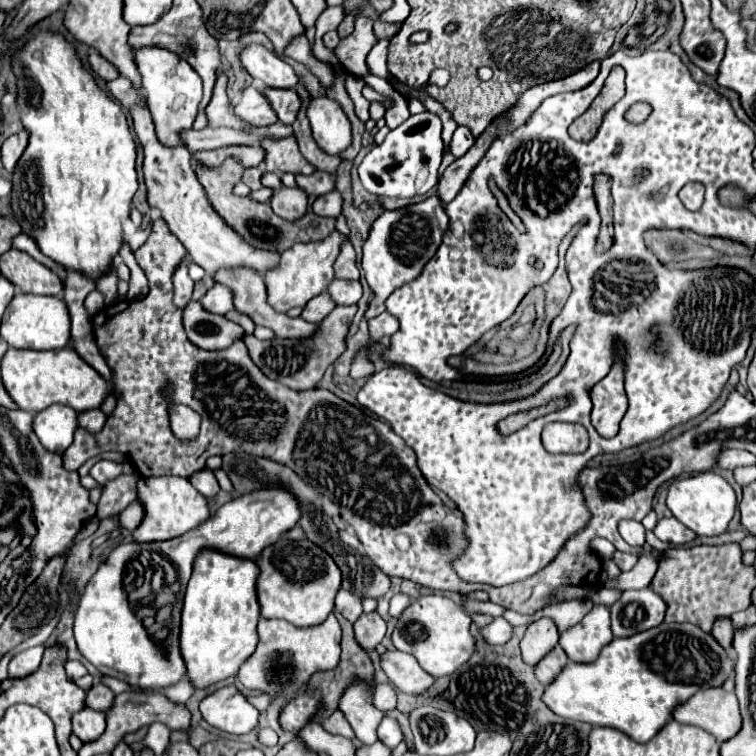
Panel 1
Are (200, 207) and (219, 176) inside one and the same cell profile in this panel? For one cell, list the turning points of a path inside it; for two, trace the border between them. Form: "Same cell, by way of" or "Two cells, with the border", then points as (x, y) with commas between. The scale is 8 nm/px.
Two cells, with the border (195, 168), (196, 177), (202, 184), (202, 187), (204, 187), (208, 201), (228, 222), (228, 225), (233, 226), (234, 229)

